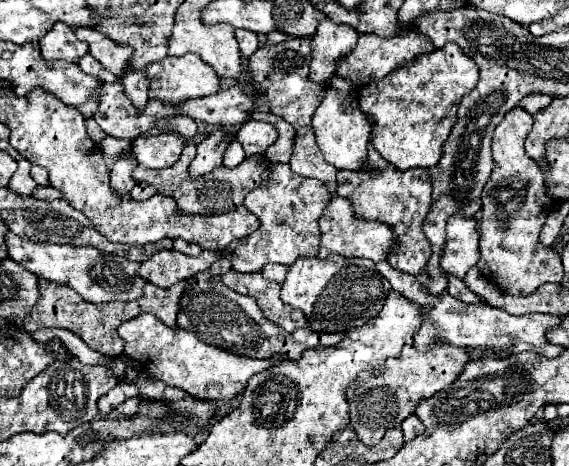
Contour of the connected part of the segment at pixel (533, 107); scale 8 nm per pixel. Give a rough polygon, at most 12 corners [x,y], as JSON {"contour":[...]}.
{"contour":[[544,94],[526,96],[518,106],[526,108],[530,114],[538,114],[550,102]]}

